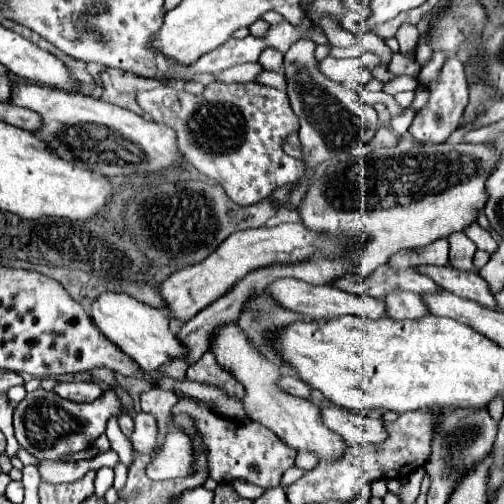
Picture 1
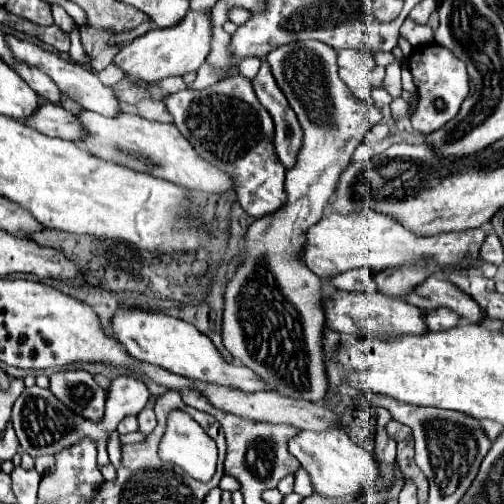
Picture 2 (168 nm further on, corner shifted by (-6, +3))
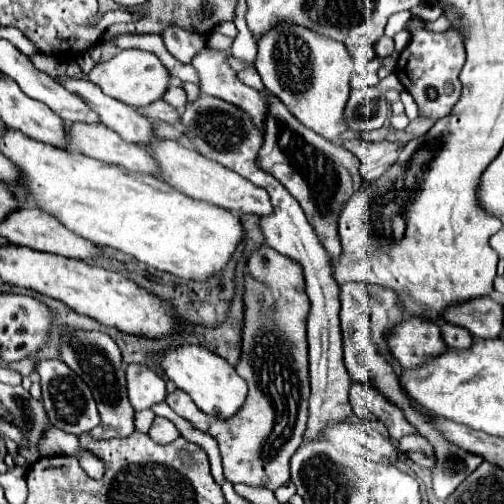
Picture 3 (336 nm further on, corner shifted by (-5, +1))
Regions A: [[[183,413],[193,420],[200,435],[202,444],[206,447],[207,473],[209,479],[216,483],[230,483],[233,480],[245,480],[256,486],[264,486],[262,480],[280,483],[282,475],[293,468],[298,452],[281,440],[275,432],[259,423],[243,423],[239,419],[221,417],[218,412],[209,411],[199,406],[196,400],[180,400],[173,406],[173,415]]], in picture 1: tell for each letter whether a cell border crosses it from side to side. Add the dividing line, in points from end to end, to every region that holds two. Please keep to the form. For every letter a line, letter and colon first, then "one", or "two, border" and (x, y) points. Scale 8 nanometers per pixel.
A: one

